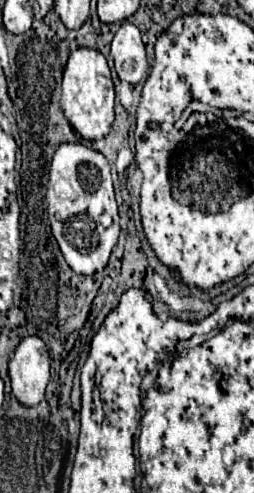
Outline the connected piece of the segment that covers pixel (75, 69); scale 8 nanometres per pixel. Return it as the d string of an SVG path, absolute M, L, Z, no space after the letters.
M77 48L69 54L65 72L63 72L63 92L61 92L61 108L71 122L73 130L87 140L97 140L109 134L113 124L113 80L107 60L101 52L93 48Z

